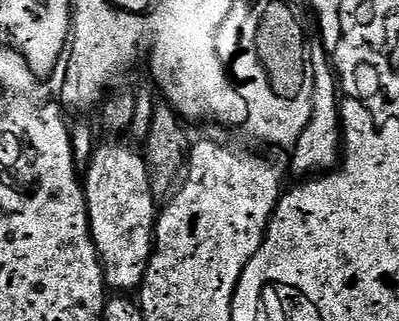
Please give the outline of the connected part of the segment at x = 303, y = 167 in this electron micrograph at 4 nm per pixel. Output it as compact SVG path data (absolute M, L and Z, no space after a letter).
M314 36L311 40L313 53L315 84L312 89L311 116L302 136L292 149L289 171L297 178L316 176L334 170L342 158L342 131L340 120L339 87L336 84L336 74L327 46L323 39Z

